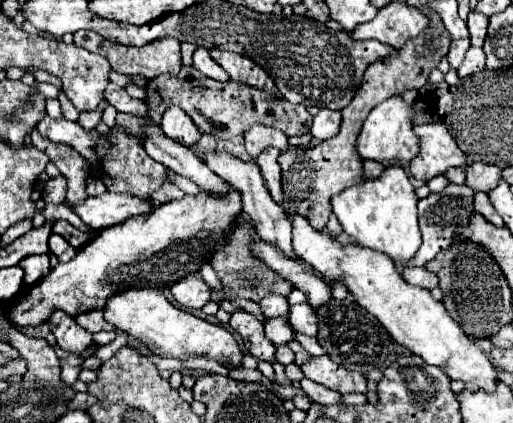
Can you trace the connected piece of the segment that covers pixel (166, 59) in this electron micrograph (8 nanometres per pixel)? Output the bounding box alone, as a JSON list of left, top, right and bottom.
[74,30,182,80]

